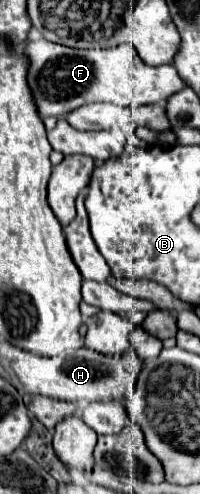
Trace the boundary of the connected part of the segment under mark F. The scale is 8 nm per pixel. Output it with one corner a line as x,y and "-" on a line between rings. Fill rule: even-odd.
38,40
38,42
28,42
24,46
24,52
30,58
30,72
28,72
28,84
32,88
38,112
42,118
46,116
58,116
62,118
64,114
90,104
90,102
112,102
118,106
125,106
124,110
116,110
116,124
110,130
125,130
130,127
130,121
127,119
129,115
129,106
132,104
164,104
168,96
172,96
174,92
184,88
182,78
178,76
174,66
148,66
140,60
136,48
132,48
132,44
120,44
118,48
108,48
108,50
76,50
76,48
68,48
62,44
54,44
48,40

